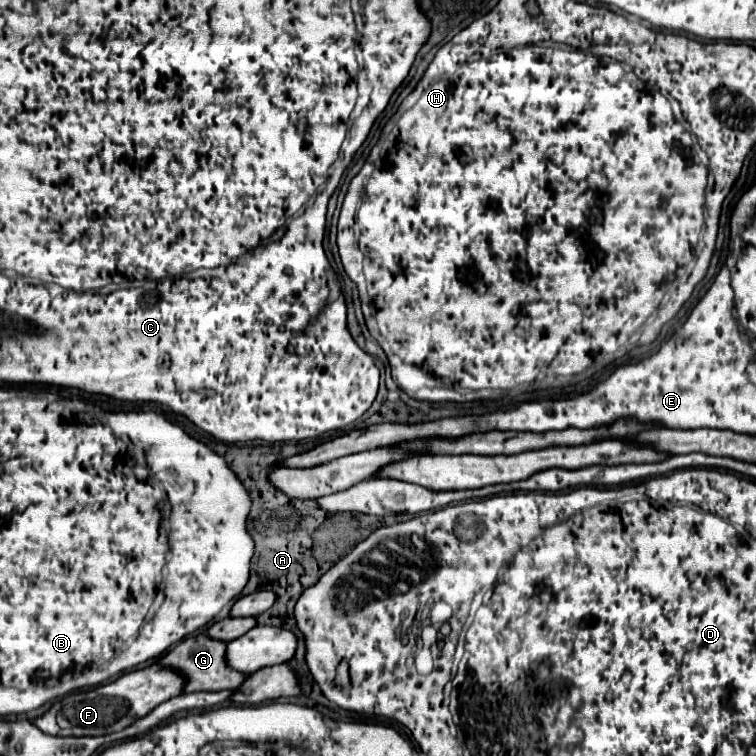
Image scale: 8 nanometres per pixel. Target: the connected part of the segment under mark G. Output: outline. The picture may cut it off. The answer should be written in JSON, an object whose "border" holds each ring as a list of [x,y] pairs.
{"border":[[[195,632],[181,640],[173,650],[169,650],[165,656],[161,656],[157,662],[163,666],[171,666],[179,670],[189,682],[185,686],[185,692],[199,692],[199,690],[235,690],[245,682],[245,674],[233,670],[225,660],[225,642],[215,642],[215,638],[209,638],[207,632]]]}

